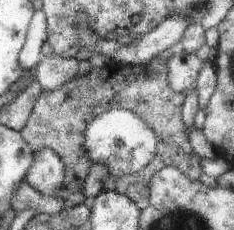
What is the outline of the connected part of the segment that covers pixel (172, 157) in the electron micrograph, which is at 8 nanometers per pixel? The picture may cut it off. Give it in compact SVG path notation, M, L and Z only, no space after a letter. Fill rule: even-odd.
M152 59L145 65L120 65L110 63L103 67L93 67L84 75L76 75L68 82L51 91L42 91L28 117L26 126L19 132L33 153L50 147L61 158L65 168L65 188L71 193L80 192L94 163L83 148L84 133L88 123L102 111L112 107L135 112L156 133L158 142L152 162L142 170L121 178L113 178L108 172L104 190L127 196L138 204L149 197L149 186L155 172L164 167L178 167L193 181L201 175L199 156L188 142L188 132L181 117L185 93L175 93L167 81L167 60Z

